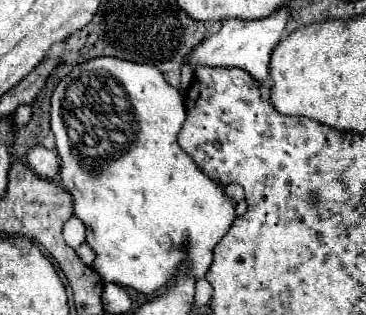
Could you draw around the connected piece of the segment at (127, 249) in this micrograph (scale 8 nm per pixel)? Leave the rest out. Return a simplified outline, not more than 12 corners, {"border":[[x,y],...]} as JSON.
{"border":[[76,65],[50,123],[102,281],[202,277],[236,213],[154,65]]}

